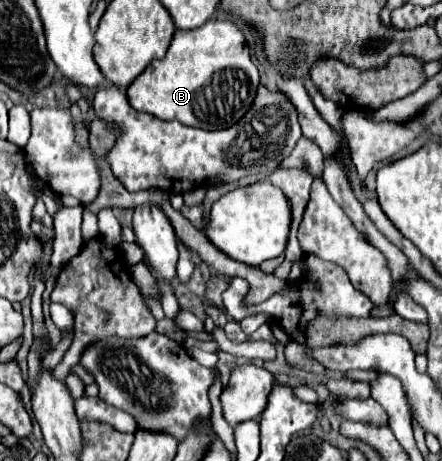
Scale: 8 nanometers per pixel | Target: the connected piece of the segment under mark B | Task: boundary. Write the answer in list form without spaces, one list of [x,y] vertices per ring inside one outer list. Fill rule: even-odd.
[[[208,21],[200,29],[182,31],[178,29],[172,37],[172,43],[168,47],[168,53],[164,59],[158,59],[146,67],[142,75],[134,79],[134,83],[128,87],[128,101],[136,111],[150,113],[162,121],[180,121],[182,125],[200,127],[208,131],[218,131],[232,127],[238,123],[246,111],[250,109],[256,89],[258,89],[260,77],[258,67],[252,63],[248,43],[244,39],[244,33],[234,21]]]

